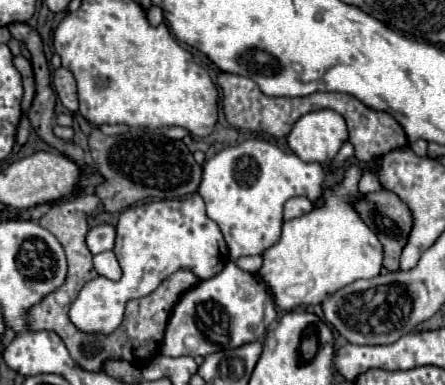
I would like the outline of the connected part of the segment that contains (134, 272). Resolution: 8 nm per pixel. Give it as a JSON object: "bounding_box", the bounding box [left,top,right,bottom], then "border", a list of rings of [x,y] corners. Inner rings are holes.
{"bounding_box":[69,193,229,333],"border":[[[199,193],[189,195],[183,201],[153,201],[125,209],[117,223],[113,251],[123,269],[123,277],[112,281],[98,276],[85,283],[69,309],[73,325],[85,333],[113,333],[119,327],[117,321],[124,317],[125,303],[129,299],[149,295],[175,271],[187,269],[203,281],[219,273],[229,261],[225,239],[217,223],[207,217],[205,203]]]}

